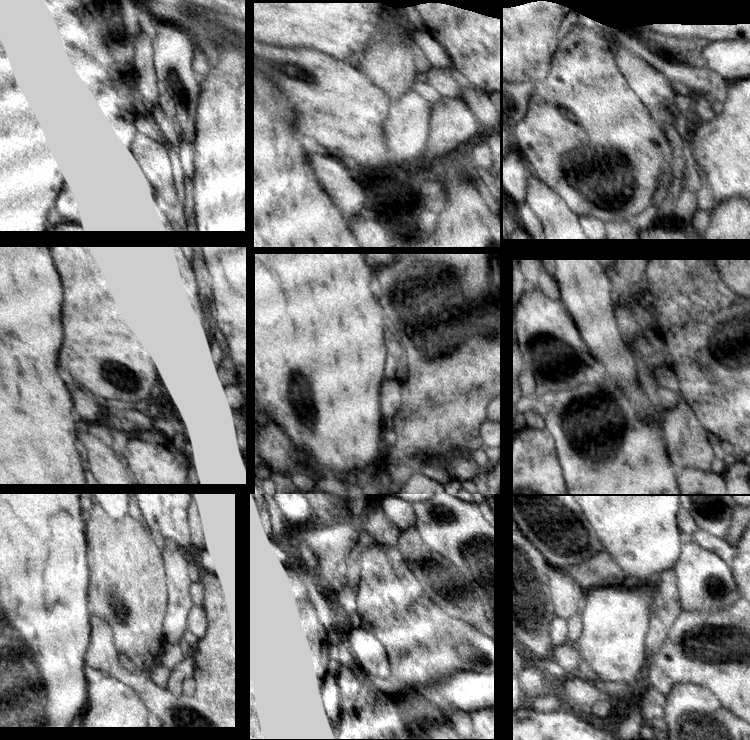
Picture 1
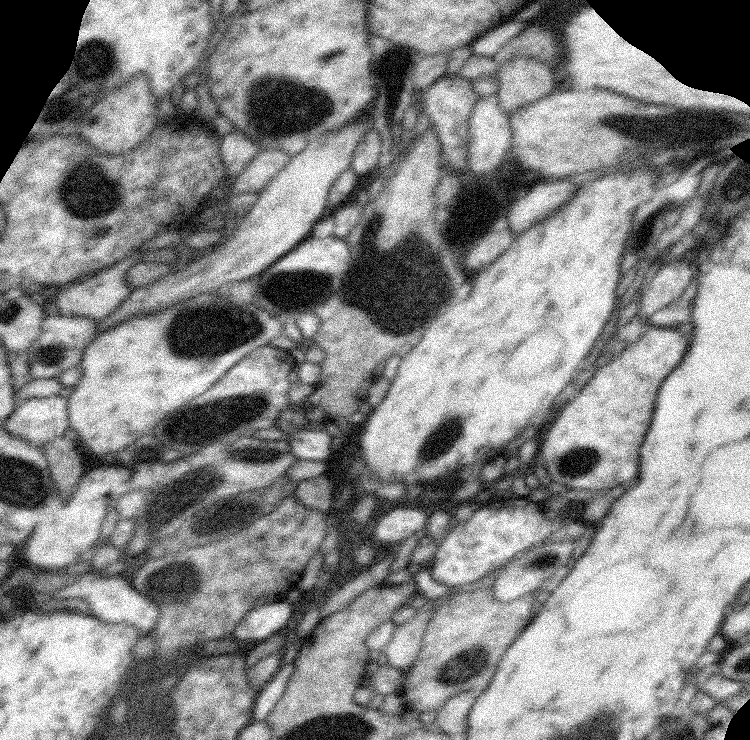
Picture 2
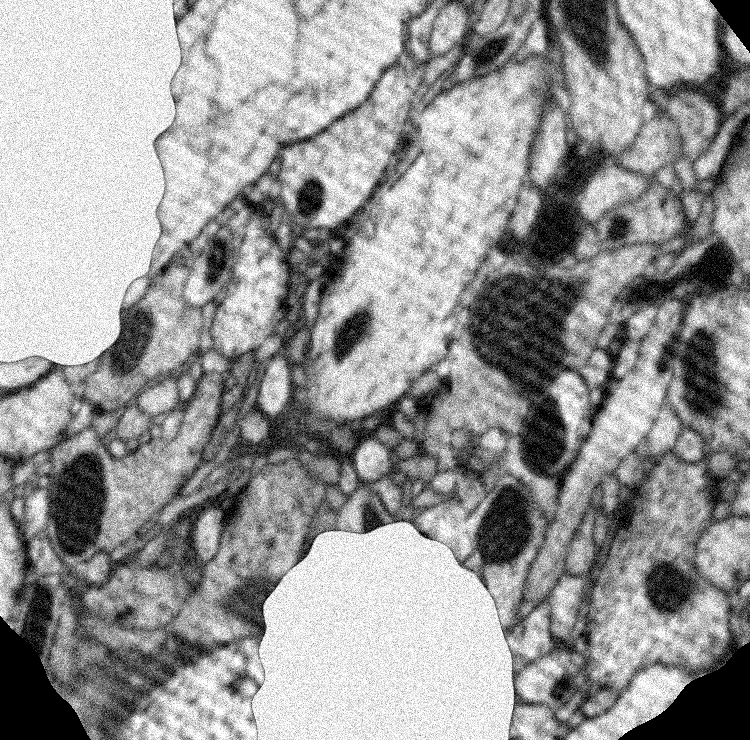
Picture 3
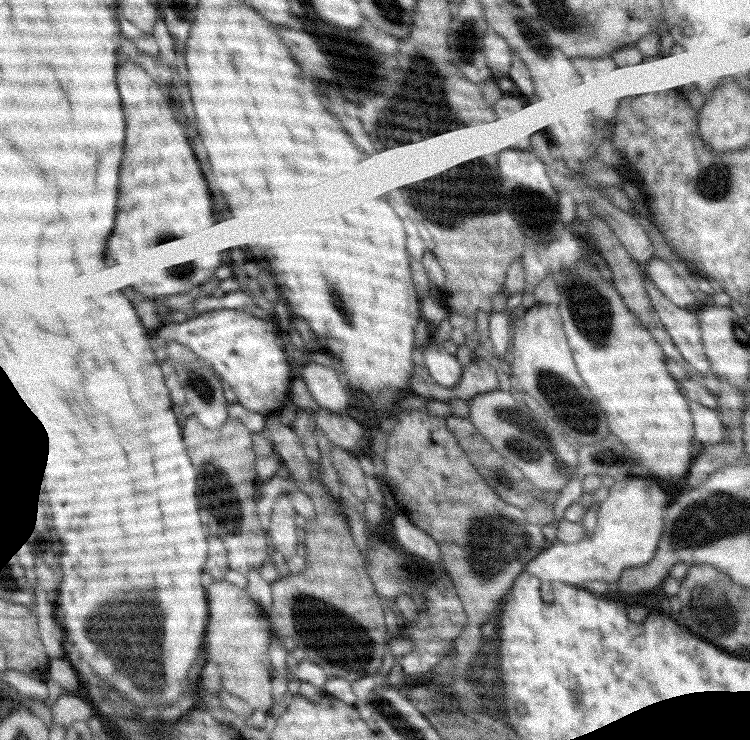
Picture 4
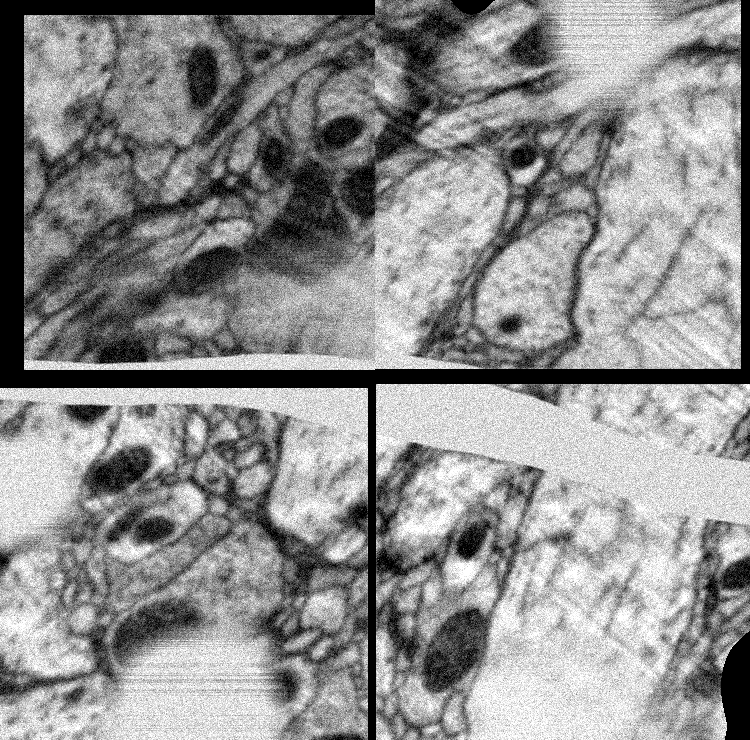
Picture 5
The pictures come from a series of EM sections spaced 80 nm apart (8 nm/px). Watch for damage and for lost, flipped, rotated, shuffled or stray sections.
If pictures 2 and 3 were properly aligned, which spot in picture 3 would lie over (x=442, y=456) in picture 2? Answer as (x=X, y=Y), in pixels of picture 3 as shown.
(x=341, y=326)

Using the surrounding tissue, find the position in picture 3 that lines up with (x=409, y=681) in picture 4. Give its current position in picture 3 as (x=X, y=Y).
(x=78, y=605)

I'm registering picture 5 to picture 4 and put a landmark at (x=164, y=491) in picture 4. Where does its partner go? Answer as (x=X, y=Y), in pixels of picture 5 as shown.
(x=527, y=643)

